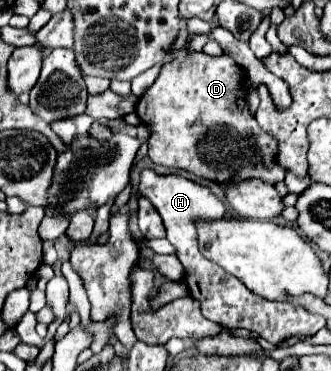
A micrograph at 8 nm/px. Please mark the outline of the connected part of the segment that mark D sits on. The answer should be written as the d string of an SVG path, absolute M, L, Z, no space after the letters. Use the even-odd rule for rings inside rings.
M181 49L175 51L175 55L177 55L175 61L167 63L161 69L157 81L147 89L147 93L139 99L135 107L143 123L149 125L153 131L147 143L149 159L155 165L163 165L167 169L183 169L219 185L245 179L261 179L271 185L283 181L287 171L275 161L277 141L275 137L259 129L255 117L249 111L247 91L243 87L245 83L243 67L239 67L237 61L225 53L221 56L205 55L205 53L187 55L187 49Z

